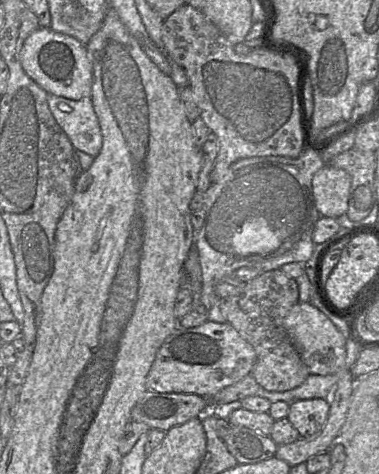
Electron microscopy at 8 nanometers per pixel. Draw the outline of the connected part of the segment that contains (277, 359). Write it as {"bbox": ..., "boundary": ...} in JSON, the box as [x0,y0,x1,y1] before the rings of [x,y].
{"bbox":[220,269,310,392],"boundary":[[[280,269],[266,271],[248,281],[241,295],[220,300],[220,309],[226,322],[253,347],[256,362],[251,374],[260,387],[267,391],[284,392],[294,389],[310,375],[284,329],[284,318],[298,302],[296,280]]]}

